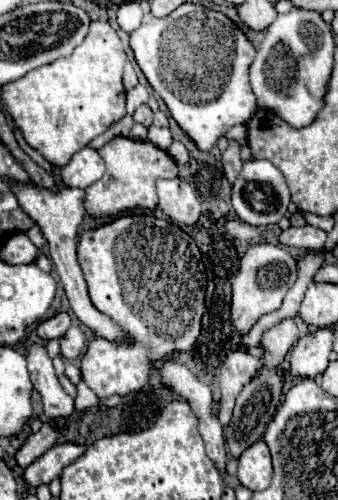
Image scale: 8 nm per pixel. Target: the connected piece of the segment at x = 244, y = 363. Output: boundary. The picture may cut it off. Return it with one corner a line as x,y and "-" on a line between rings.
232,352
226,356
220,372
220,390
222,390
222,408
218,420
222,426
230,424
232,404
240,390
262,372
262,360
250,356
248,352

